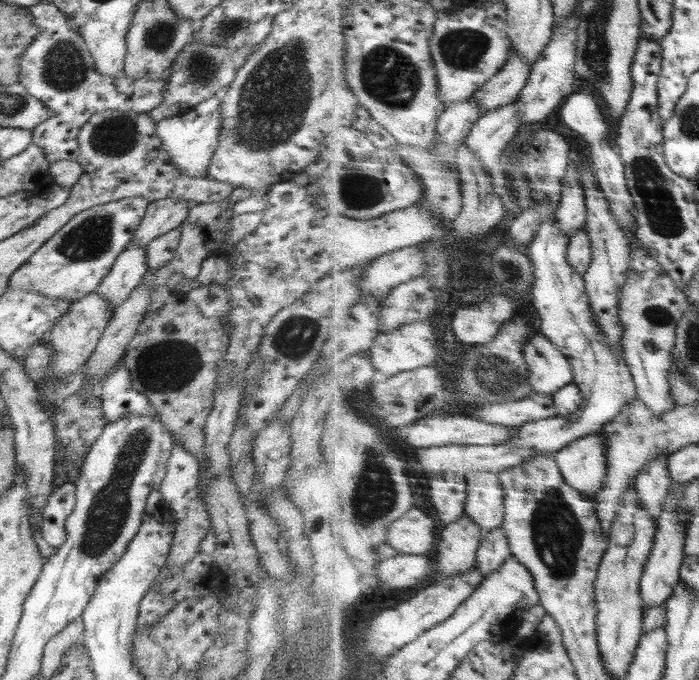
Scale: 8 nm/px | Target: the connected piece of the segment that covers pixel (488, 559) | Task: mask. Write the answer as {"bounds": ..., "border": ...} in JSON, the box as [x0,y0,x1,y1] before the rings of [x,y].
{"bounds":[477,526,513,579],"border":[[[501,526],[483,539],[479,550],[477,566],[488,579],[513,557],[510,539],[506,534],[506,527]]]}

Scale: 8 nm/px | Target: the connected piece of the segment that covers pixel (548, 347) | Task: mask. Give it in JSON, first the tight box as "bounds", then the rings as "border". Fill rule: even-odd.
{"bounds":[525,334,574,394],"border":[[[537,334],[525,348],[529,383],[535,394],[554,394],[573,382],[574,365],[546,335]]]}

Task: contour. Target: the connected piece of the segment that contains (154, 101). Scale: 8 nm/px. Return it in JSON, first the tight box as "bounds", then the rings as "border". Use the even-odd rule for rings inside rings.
{"bounds":[19,1,165,164],"border":[[[42,1],[29,10],[32,24],[38,28],[38,37],[25,48],[22,55],[19,83],[55,114],[53,121],[46,120],[44,124],[31,129],[32,143],[45,152],[49,164],[78,158],[78,133],[93,114],[117,110],[146,113],[162,104],[165,79],[138,80],[124,76],[119,80],[96,72],[91,52],[82,36],[71,28],[68,15],[53,3]]]}

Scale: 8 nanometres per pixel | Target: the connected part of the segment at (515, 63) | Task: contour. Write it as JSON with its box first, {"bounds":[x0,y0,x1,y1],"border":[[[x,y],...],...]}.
{"bounds":[476,49,534,116],"border":[[[513,49],[506,68],[491,78],[476,94],[476,99],[484,107],[483,116],[492,115],[500,107],[518,101],[531,79],[533,68],[534,66]]]}

